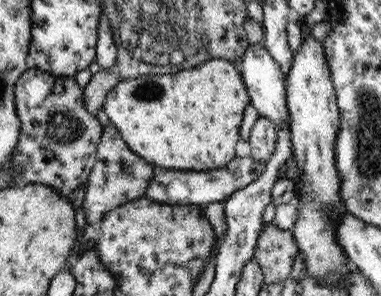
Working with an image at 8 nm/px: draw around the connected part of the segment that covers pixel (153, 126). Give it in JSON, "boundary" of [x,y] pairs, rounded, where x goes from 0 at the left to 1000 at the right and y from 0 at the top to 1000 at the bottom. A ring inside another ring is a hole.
{"boundary":[[[562,196],[504,236],[315,267],[268,368],[341,503],[412,571],[525,581],[593,564],[614,541],[630,412],[656,338],[617,216]]]}

